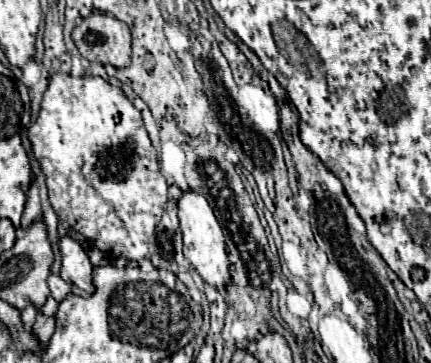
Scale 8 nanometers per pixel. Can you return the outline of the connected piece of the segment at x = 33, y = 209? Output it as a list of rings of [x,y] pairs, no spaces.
[[[32,184],[30,186],[30,192],[28,192],[28,202],[26,202],[26,210],[24,210],[24,216],[22,216],[22,228],[26,230],[32,220],[36,216],[42,214],[42,208],[40,208],[40,198],[38,198],[38,188]]]

